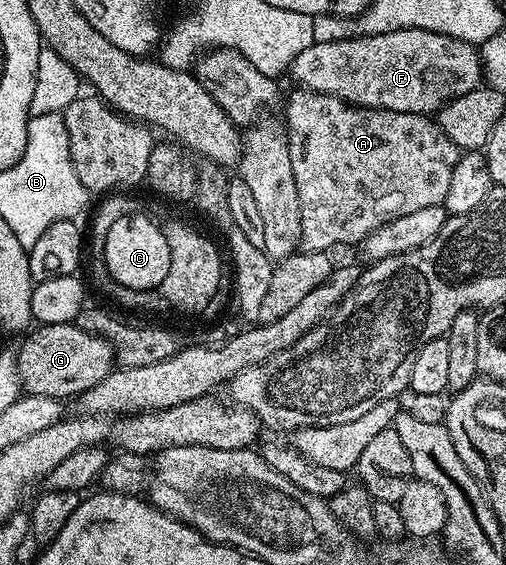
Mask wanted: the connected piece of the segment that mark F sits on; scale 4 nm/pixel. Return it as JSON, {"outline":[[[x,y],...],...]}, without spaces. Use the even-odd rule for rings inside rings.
{"outline":[[[415,27],[355,39],[315,42],[296,57],[289,74],[294,75],[299,88],[340,97],[355,107],[379,107],[428,116],[438,112],[449,99],[472,93],[484,79],[480,51],[475,44]]]}

